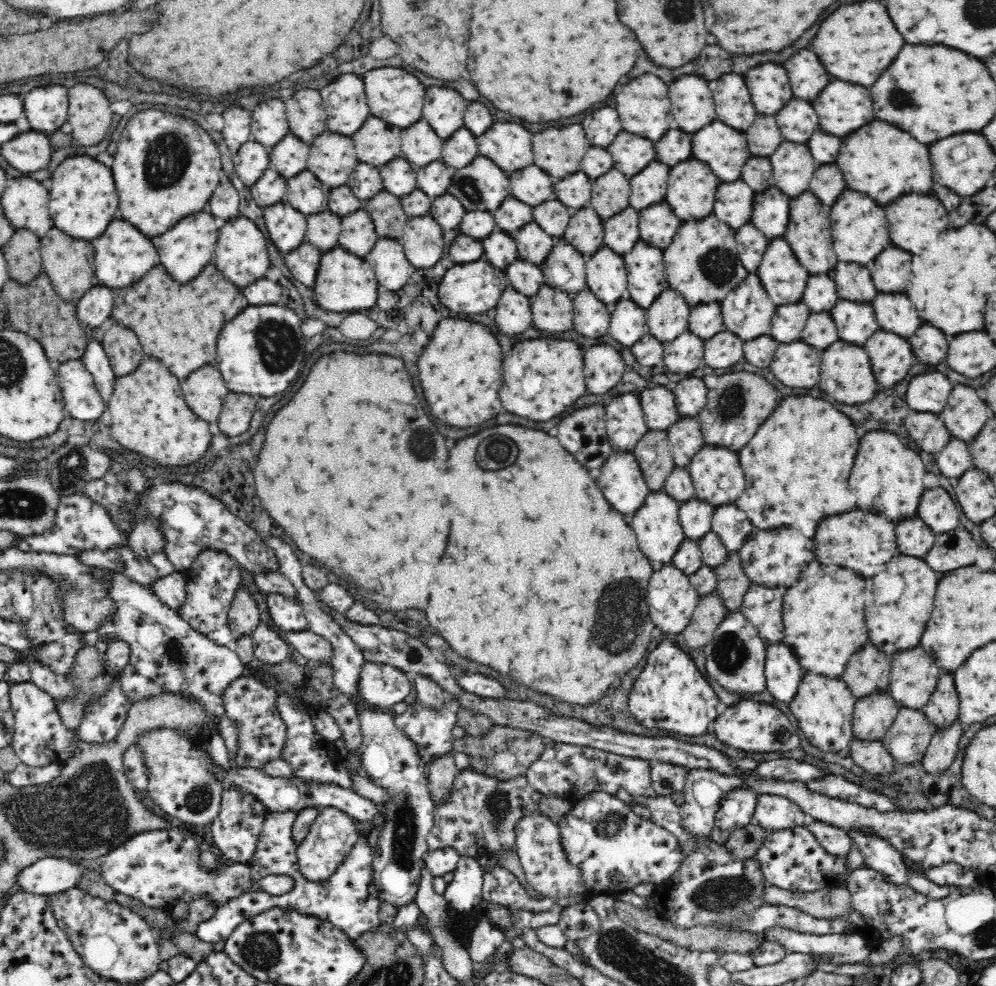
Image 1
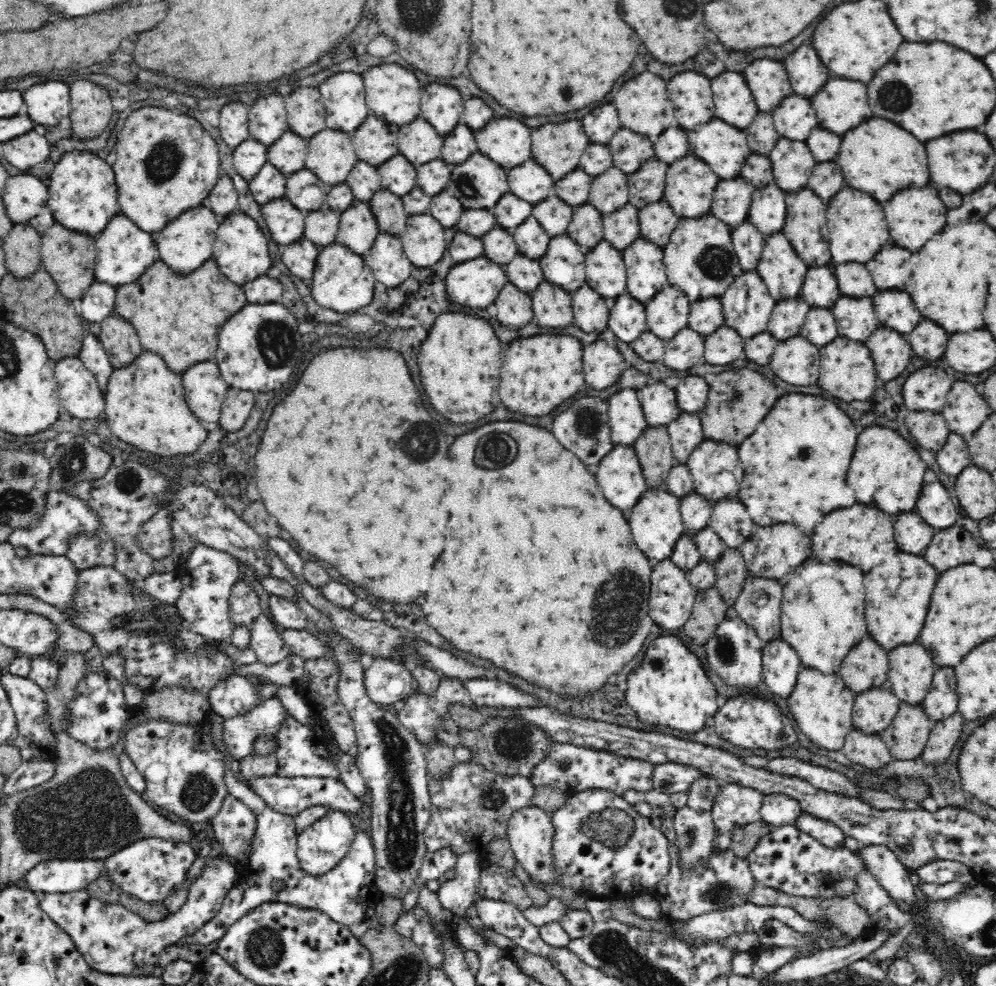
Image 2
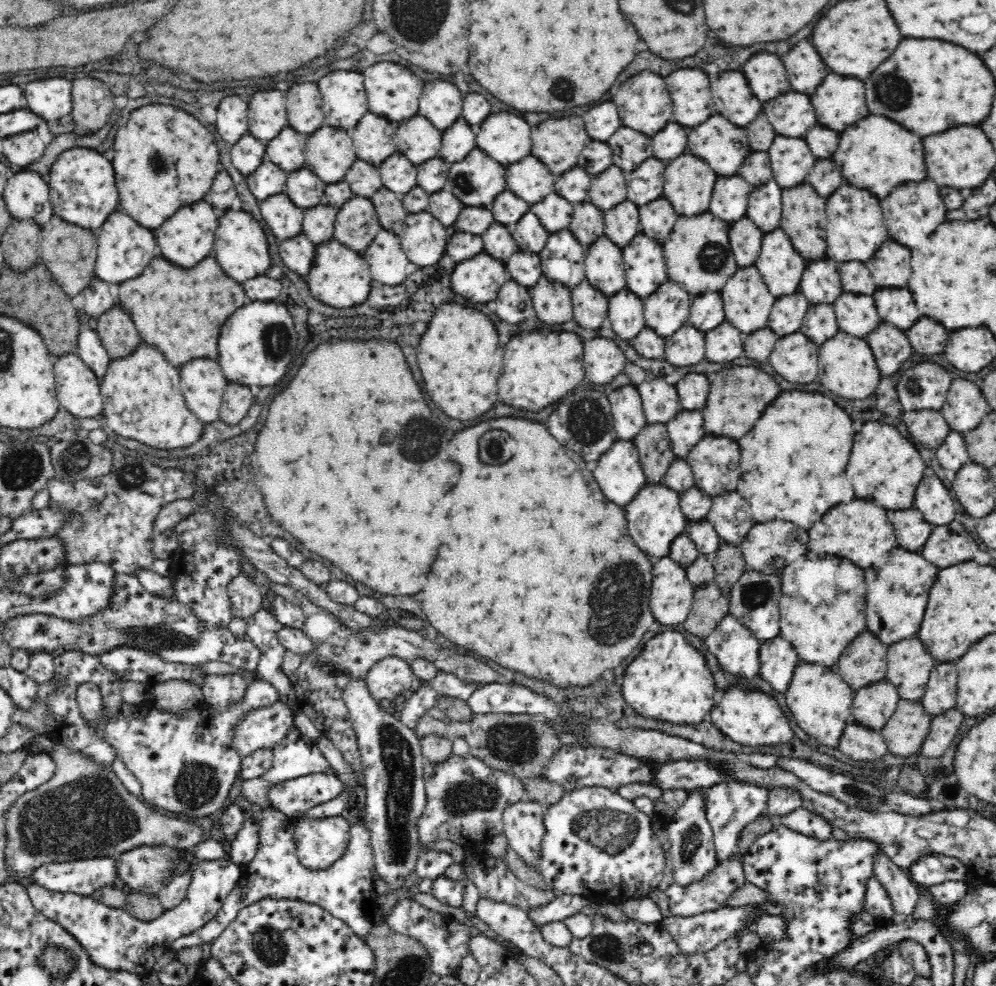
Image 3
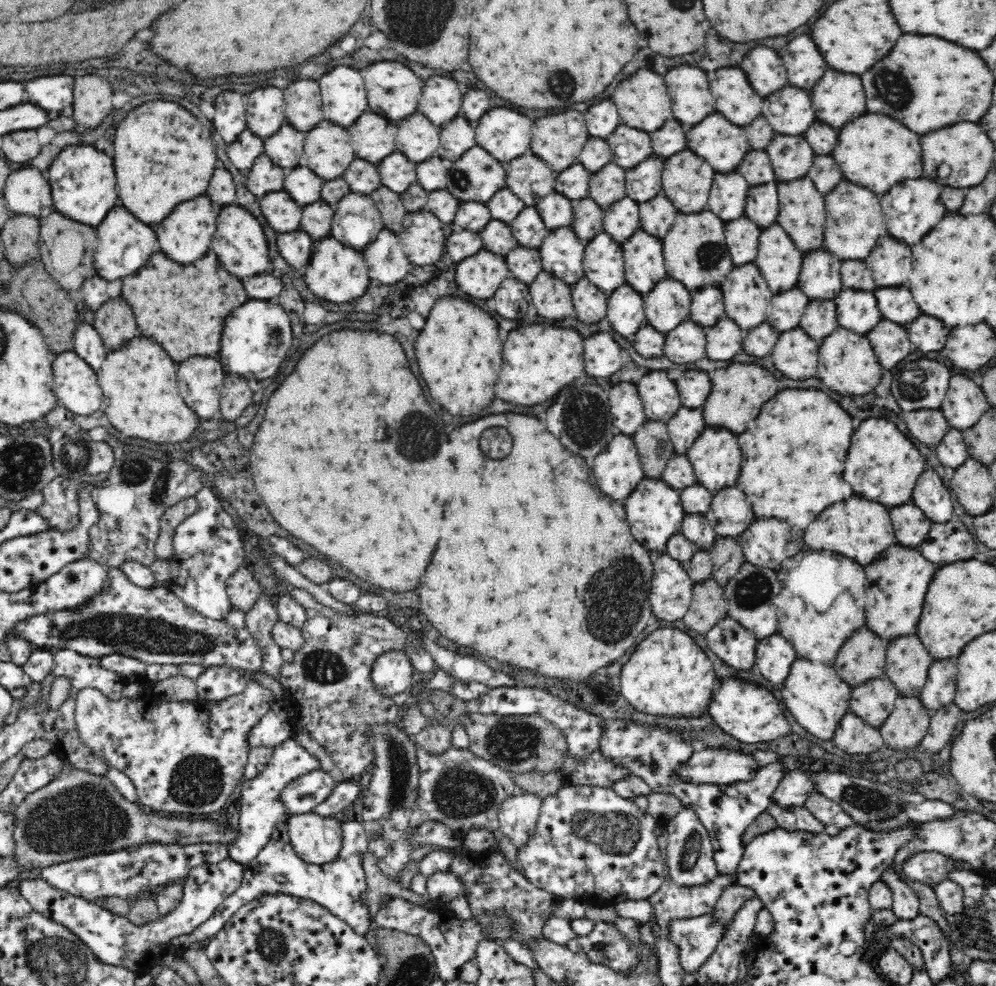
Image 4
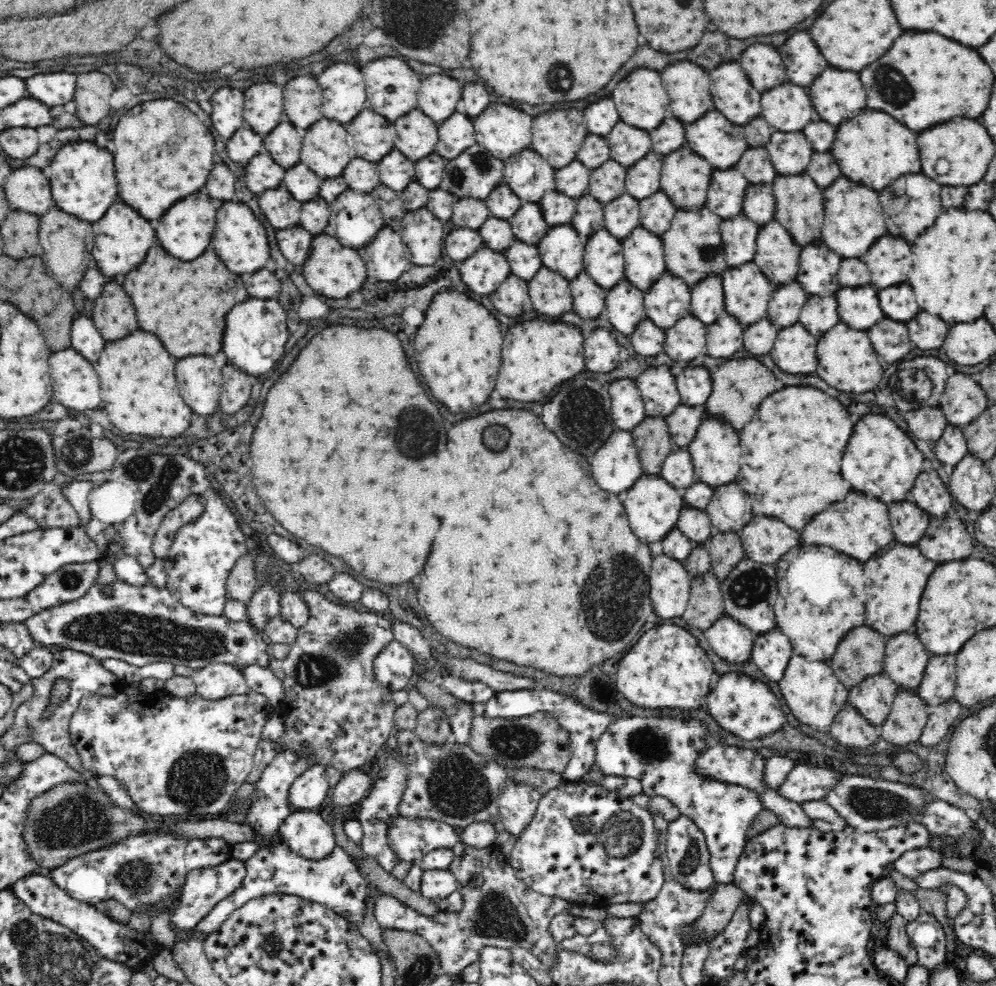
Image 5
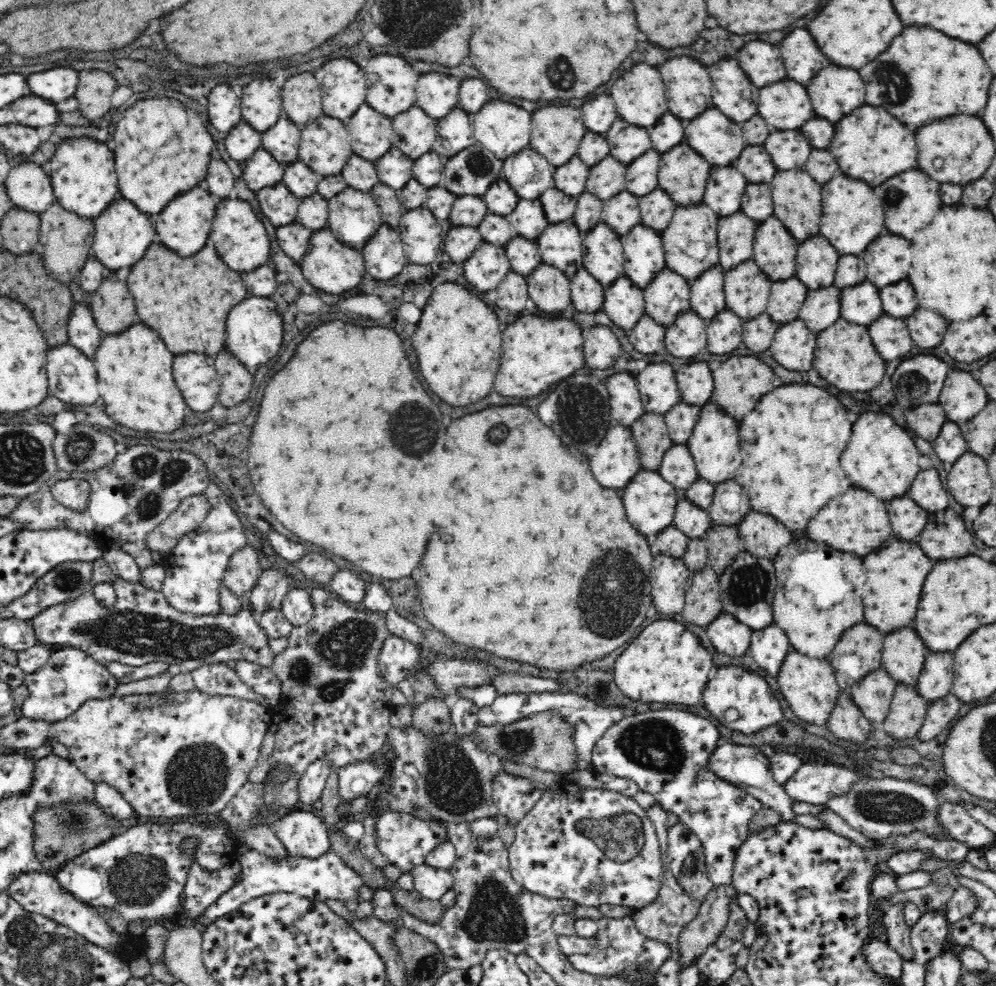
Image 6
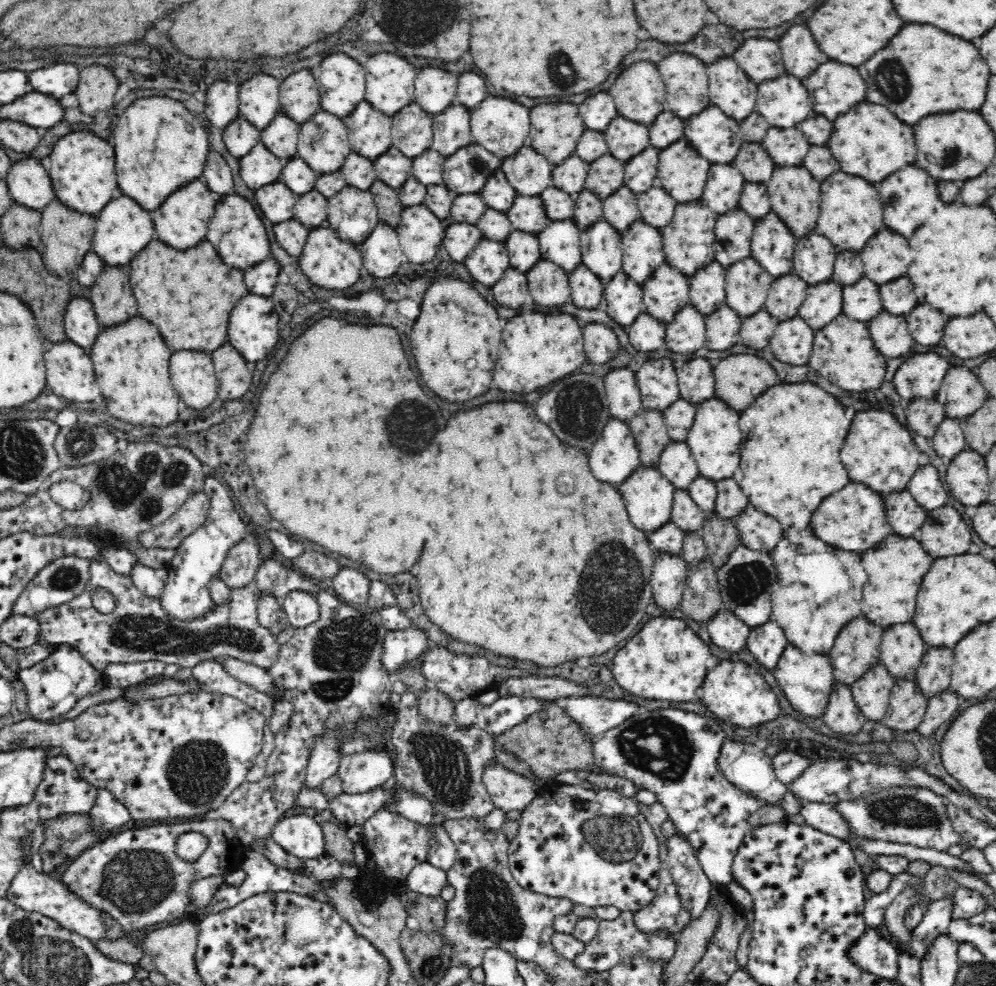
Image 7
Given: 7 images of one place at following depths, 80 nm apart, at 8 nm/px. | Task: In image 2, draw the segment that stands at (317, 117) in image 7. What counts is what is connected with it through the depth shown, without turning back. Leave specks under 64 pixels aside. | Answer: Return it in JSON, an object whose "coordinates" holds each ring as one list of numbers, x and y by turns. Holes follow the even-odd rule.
{"coordinates":[[326,127,307,139,305,168,316,174,324,184,333,187,342,184,348,178,352,166,358,162,350,138,344,132]]}

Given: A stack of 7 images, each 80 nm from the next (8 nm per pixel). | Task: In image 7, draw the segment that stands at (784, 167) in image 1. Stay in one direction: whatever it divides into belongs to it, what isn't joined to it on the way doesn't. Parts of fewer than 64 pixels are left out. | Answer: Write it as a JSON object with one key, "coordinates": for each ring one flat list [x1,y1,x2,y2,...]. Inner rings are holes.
{"coordinates":[[770,128,762,140,762,146,770,152,774,164,778,166,798,166,810,150,808,140,796,128]]}

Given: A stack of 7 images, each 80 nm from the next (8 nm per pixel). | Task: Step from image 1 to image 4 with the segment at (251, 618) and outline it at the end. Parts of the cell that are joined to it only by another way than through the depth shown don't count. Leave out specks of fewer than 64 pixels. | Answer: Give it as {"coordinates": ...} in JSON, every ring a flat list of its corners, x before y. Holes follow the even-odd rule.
{"coordinates":[[247,563,227,580,227,593,234,610,246,614,255,607,256,600,263,594,262,587,247,569]]}

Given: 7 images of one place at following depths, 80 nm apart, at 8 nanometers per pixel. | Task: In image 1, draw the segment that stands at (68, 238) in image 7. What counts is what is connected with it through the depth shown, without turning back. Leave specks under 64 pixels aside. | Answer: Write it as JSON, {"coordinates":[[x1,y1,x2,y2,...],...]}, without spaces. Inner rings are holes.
{"coordinates":[[52,228,41,239,43,272,48,275,53,292,65,302,80,301,88,290,97,285,95,277,95,252,90,241,68,240,62,231]]}

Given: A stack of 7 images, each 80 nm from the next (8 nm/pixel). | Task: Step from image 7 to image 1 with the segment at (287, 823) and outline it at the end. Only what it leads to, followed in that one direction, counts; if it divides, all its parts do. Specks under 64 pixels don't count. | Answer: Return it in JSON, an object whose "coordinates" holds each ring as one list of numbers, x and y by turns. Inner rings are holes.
{"coordinates":[[311,806,316,809,314,823,311,825,307,839,296,848,297,865,306,880,315,884,324,884,338,870,348,853,361,840,363,832,356,820,349,814,334,806]]}

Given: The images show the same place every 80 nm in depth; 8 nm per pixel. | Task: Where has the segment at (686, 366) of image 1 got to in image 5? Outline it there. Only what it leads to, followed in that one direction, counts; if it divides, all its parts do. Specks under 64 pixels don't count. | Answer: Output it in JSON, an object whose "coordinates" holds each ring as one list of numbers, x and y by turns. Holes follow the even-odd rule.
{"coordinates":[[689,314,665,330,664,351,673,360,692,360,707,354,707,325]]}

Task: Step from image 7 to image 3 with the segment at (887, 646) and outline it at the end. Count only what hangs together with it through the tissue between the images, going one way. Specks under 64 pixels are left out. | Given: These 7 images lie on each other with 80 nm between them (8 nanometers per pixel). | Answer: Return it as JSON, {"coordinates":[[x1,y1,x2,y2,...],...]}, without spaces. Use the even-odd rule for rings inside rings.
{"coordinates":[[920,640,888,647,885,680,893,684,901,699,920,702,932,670,934,660]]}

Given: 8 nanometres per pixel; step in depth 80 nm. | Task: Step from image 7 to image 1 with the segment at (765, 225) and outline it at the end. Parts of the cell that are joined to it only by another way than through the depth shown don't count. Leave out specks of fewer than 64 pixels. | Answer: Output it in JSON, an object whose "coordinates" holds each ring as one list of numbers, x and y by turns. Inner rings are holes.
{"coordinates":[[783,237,769,240,767,251,755,272,760,285,777,308,802,301,808,274]]}

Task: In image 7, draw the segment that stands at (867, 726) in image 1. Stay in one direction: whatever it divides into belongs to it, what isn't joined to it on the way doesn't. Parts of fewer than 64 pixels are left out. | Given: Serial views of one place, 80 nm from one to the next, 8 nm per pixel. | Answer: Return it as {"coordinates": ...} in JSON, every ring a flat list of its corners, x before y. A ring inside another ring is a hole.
{"coordinates":[[878,662,850,685,853,699,868,720,883,720,895,682,893,674]]}

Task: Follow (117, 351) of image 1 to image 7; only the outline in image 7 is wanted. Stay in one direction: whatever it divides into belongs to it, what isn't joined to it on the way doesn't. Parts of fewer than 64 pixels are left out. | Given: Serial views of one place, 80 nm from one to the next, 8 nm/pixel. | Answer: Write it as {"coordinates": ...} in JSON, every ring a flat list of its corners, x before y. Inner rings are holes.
{"coordinates":[[105,264,91,292,90,301,102,328,112,328,114,324,138,316,132,288,128,288,128,272,124,272,124,268]]}

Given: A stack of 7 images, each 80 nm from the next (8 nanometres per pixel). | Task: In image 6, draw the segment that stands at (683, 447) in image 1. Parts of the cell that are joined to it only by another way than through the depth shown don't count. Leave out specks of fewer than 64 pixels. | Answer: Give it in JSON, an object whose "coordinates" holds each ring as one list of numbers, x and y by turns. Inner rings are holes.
{"coordinates":[[677,402,670,411,663,414,666,427,673,444,686,444,697,424,700,406]]}

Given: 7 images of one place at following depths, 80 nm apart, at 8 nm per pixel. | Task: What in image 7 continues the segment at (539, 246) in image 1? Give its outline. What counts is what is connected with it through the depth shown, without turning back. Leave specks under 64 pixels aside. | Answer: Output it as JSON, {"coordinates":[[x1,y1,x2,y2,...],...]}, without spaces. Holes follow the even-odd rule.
{"coordinates":[[517,194,511,208,505,212,515,230,539,233,548,226,548,218,541,195]]}

